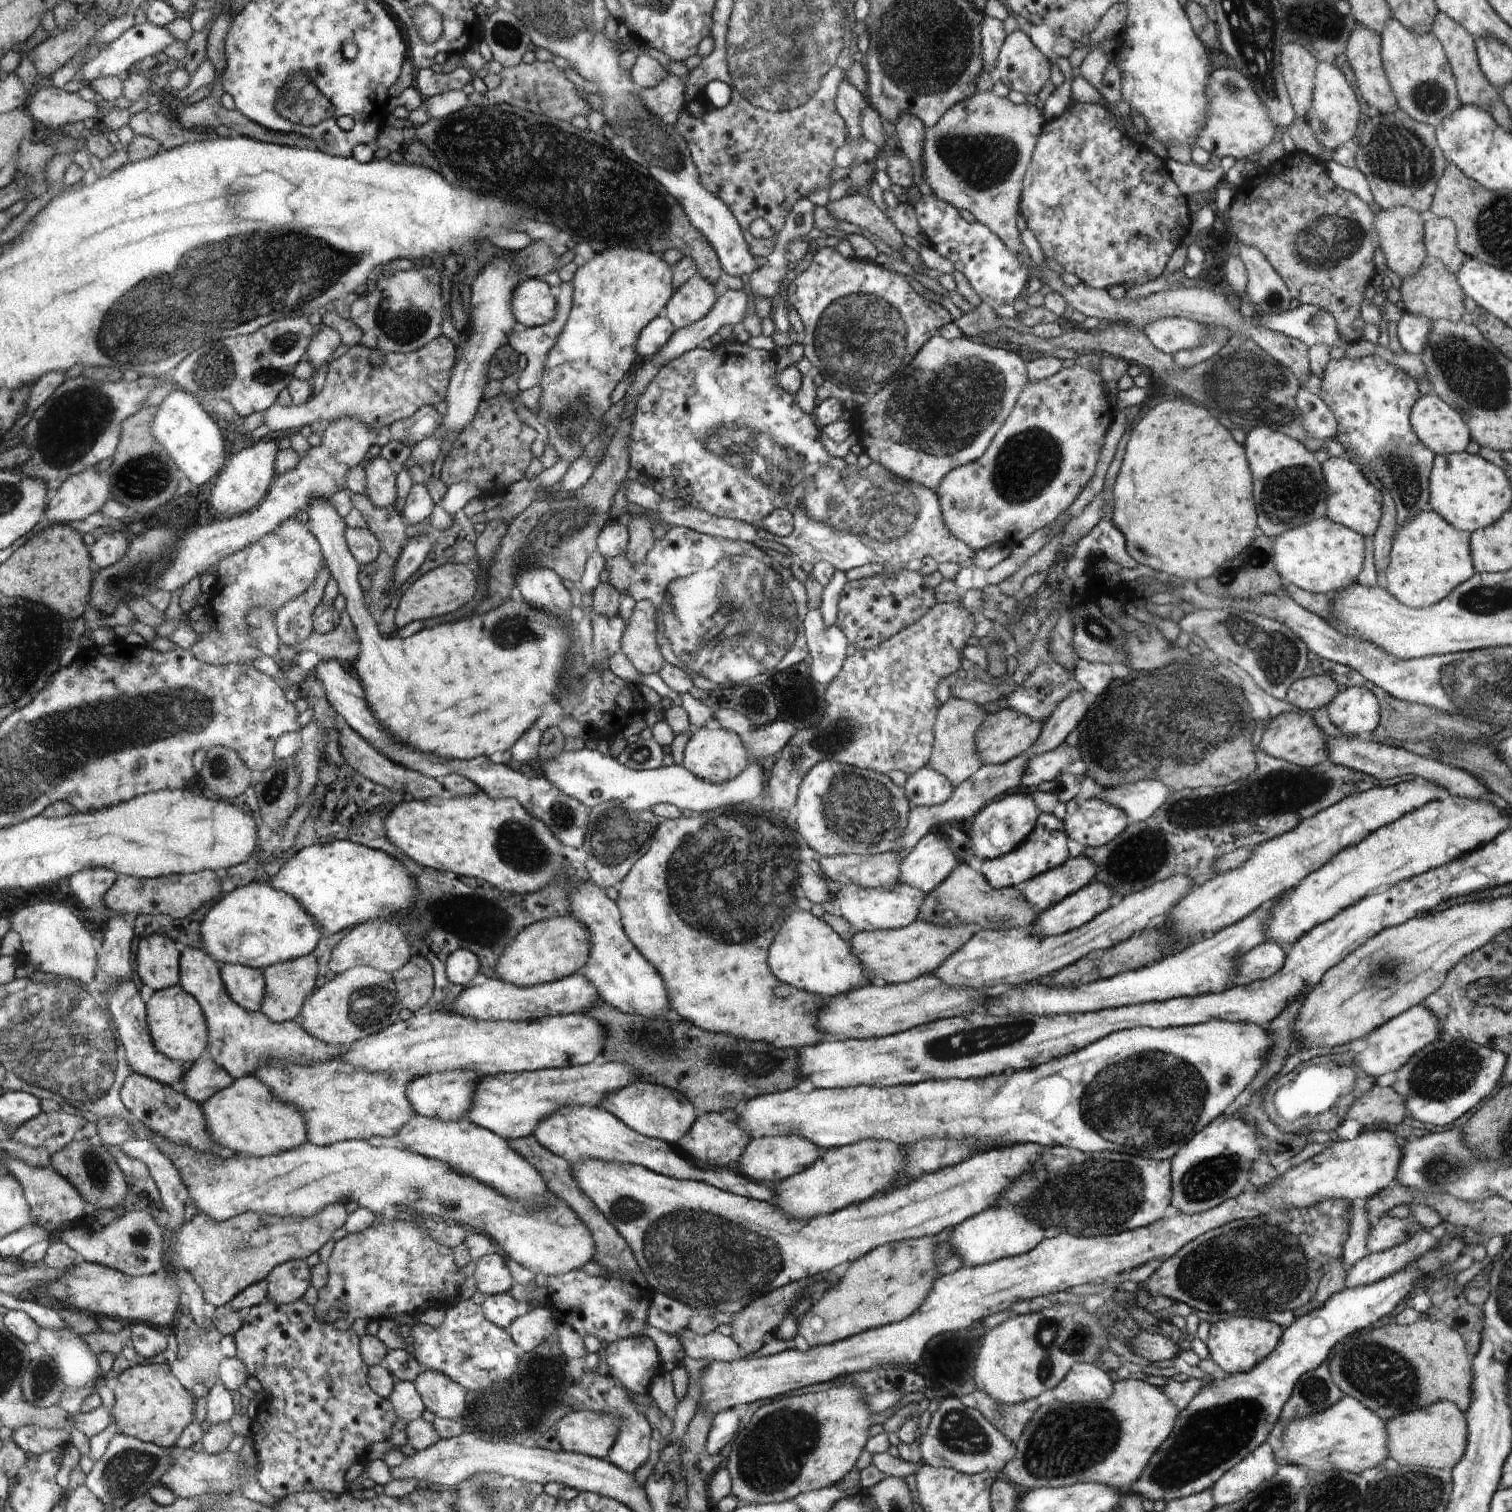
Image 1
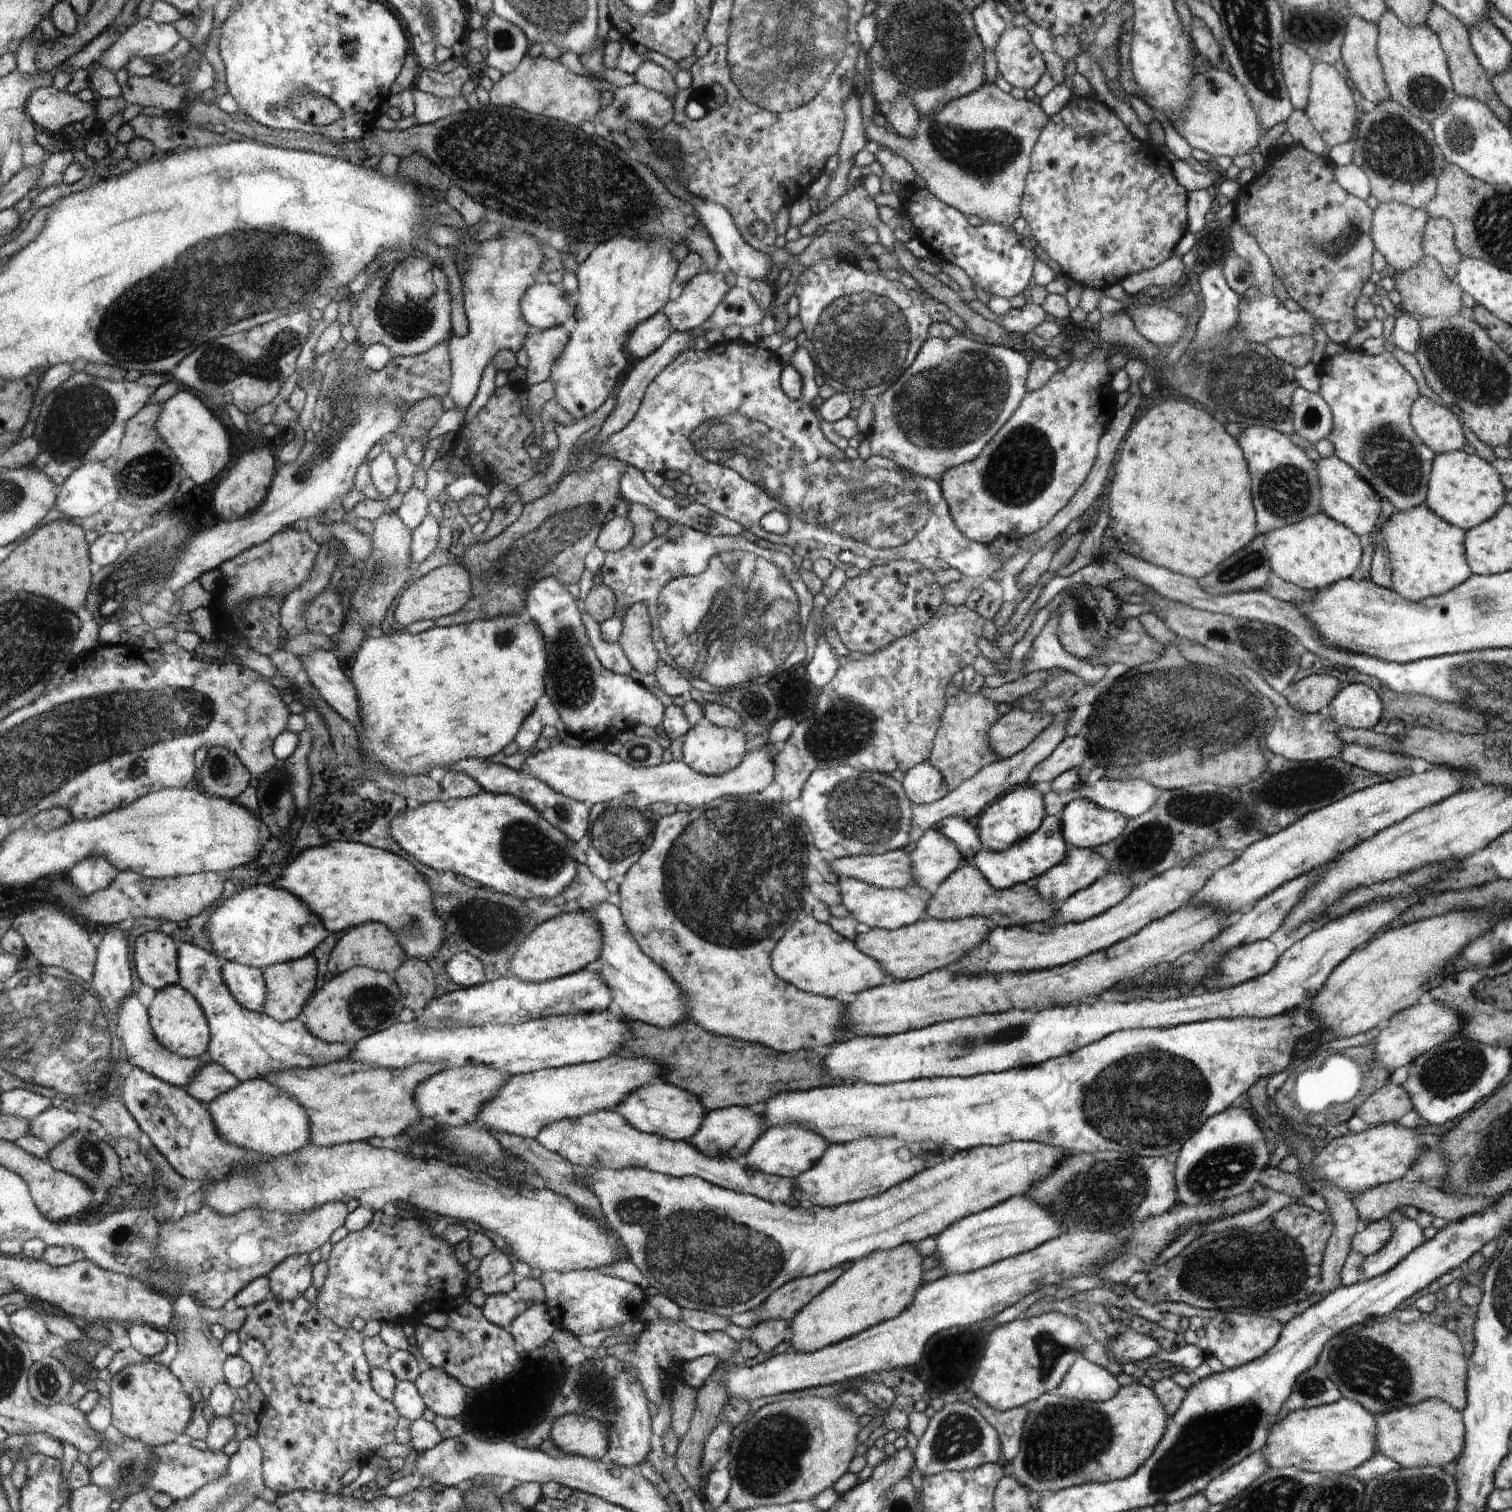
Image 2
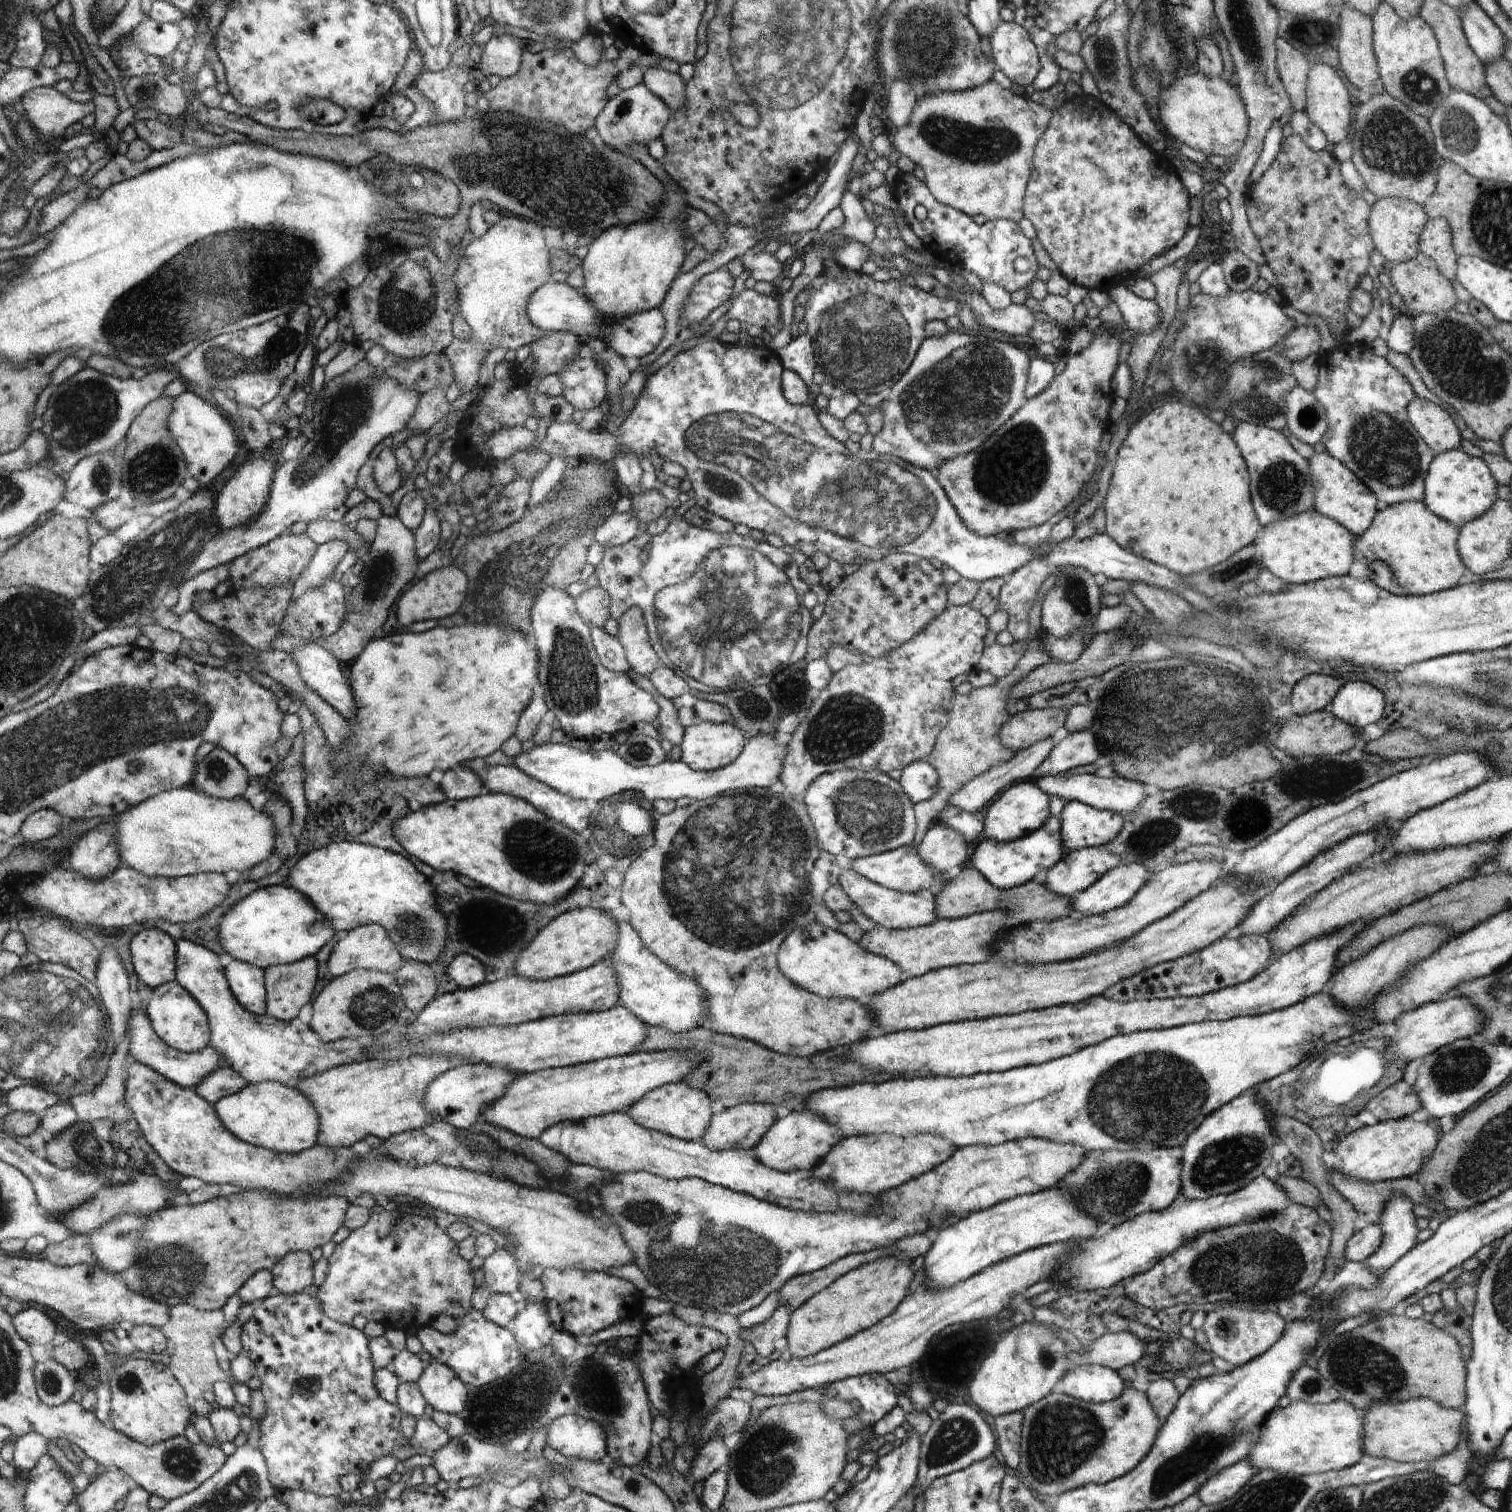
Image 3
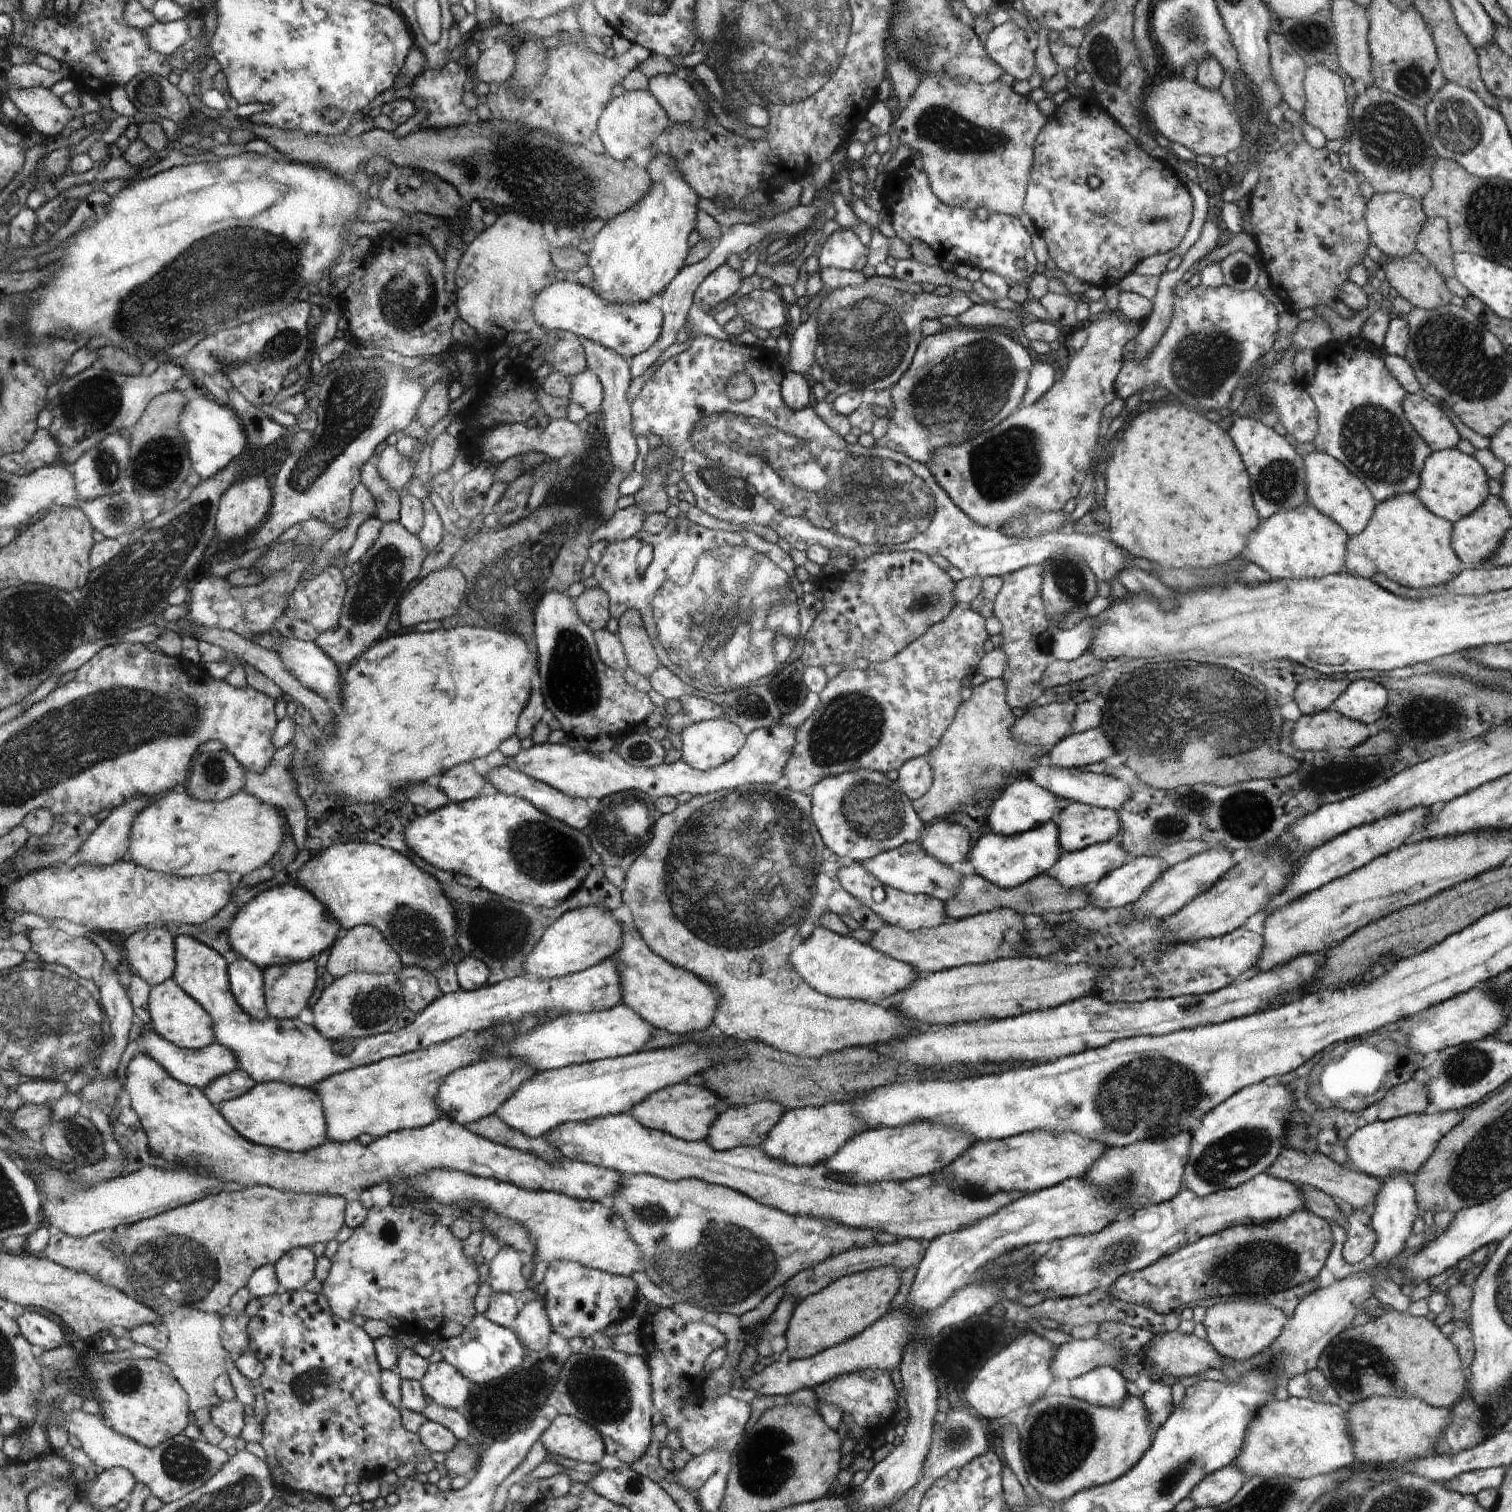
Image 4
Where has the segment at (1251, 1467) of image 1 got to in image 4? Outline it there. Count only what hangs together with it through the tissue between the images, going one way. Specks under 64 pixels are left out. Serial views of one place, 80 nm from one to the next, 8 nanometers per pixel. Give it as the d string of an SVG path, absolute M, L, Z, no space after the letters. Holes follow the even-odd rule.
M1234 1464L1205 1476L1190 1491L1195 1508L1215 1507L1232 1500L1242 1488L1244 1473Z

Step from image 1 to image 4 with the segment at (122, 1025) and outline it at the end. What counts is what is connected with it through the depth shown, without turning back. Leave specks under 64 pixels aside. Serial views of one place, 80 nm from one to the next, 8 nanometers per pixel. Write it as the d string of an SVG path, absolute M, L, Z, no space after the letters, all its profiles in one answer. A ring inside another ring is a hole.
M146 1029L142 1032L148 1036L142 1052L152 1055L160 1064L163 1064L168 1072L172 1073L180 1082L205 1089L221 1076L227 1075L239 1068L239 1059L231 1049L216 1042L210 1047L200 1050L185 1049L179 1044L166 1040L156 1030Z

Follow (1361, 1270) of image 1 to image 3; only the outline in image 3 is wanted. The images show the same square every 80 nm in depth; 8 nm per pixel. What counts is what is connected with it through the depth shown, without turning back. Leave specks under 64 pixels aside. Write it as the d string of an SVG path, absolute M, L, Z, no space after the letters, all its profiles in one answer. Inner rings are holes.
M1396 1193L1385 1202L1378 1222L1383 1230L1383 1239L1376 1252L1367 1258L1368 1268L1372 1268L1374 1271L1386 1270L1417 1244L1419 1230L1416 1227L1417 1218L1414 1216L1414 1206L1415 1204L1411 1203L1404 1193Z

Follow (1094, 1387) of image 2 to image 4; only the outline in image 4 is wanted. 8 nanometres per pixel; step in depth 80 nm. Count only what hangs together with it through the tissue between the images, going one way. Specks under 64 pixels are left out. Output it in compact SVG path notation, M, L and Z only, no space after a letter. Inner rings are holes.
M1104 1365L1072 1379L1070 1388L1076 1399L1091 1405L1119 1407L1127 1398L1127 1380L1114 1367Z

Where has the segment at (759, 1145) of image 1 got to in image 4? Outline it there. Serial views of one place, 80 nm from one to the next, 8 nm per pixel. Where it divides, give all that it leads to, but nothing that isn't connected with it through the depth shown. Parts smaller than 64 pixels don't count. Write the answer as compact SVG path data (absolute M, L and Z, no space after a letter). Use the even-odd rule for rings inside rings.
M828 1103L819 1107L802 1107L787 1110L767 1139L761 1144L769 1157L784 1163L803 1166L816 1166L826 1163L854 1135L870 1129L871 1126L861 1119L847 1103Z

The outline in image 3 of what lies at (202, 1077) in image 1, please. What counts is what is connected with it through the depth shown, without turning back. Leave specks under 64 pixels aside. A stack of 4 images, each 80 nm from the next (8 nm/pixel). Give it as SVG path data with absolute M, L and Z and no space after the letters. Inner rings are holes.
M222 1067L198 1087L198 1092L213 1105L228 1095L235 1095L250 1084L236 1069Z

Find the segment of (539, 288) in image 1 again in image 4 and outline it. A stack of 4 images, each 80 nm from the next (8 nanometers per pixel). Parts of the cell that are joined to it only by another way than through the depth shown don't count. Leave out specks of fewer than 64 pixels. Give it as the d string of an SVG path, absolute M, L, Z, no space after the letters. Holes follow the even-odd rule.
M556 281L543 288L534 304L536 324L546 330L565 330L584 337L621 354L634 358L654 346L662 334L662 312L648 301L630 304L608 303L585 284Z

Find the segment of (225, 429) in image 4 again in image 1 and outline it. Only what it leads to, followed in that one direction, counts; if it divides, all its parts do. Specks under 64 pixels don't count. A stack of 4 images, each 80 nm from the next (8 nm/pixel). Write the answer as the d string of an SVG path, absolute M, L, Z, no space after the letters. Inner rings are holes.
M182 388L170 393L159 406L152 428L156 438L167 448L194 487L214 482L219 477L226 458L224 436L217 416L211 415L192 393Z

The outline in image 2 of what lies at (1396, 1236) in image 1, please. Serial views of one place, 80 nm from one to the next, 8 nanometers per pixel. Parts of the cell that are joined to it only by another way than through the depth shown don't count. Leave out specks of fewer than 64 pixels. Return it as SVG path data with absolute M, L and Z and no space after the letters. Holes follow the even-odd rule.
M1390 1218L1371 1222L1357 1232L1351 1242L1351 1250L1367 1257L1376 1254L1391 1239L1393 1228Z

